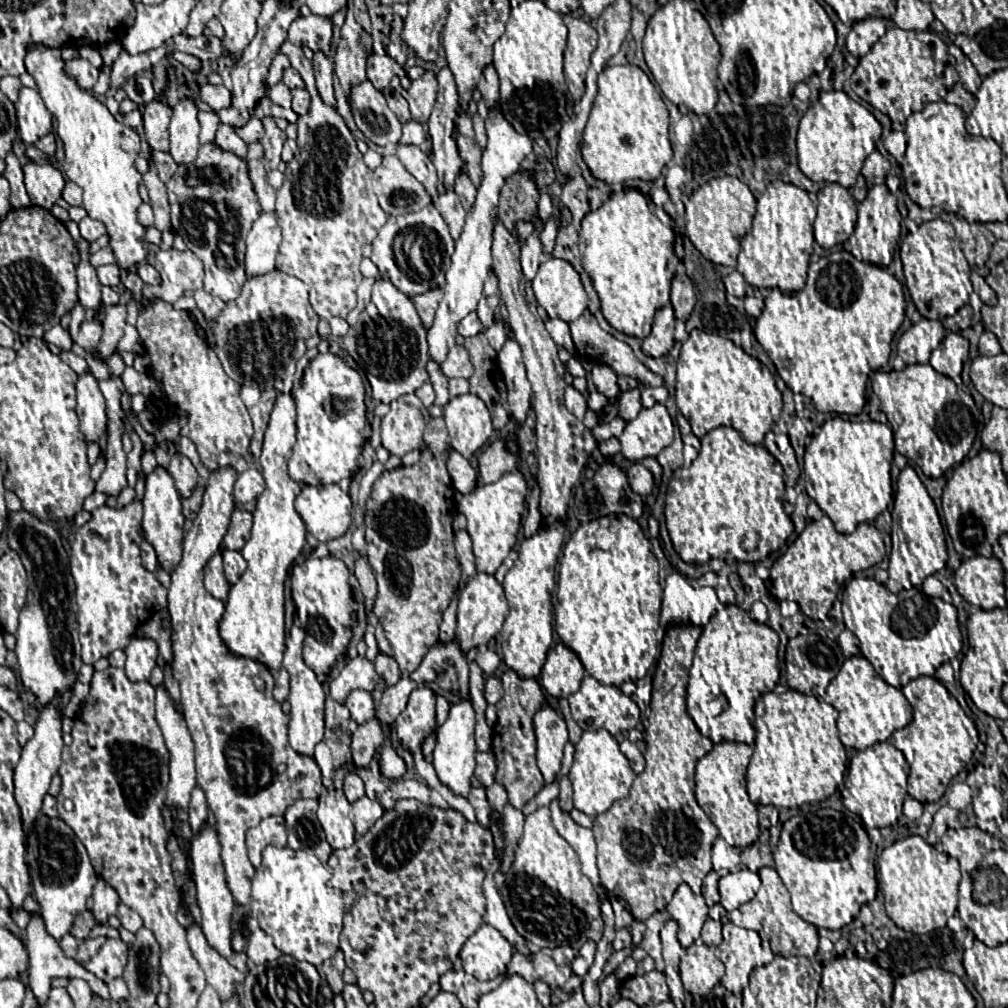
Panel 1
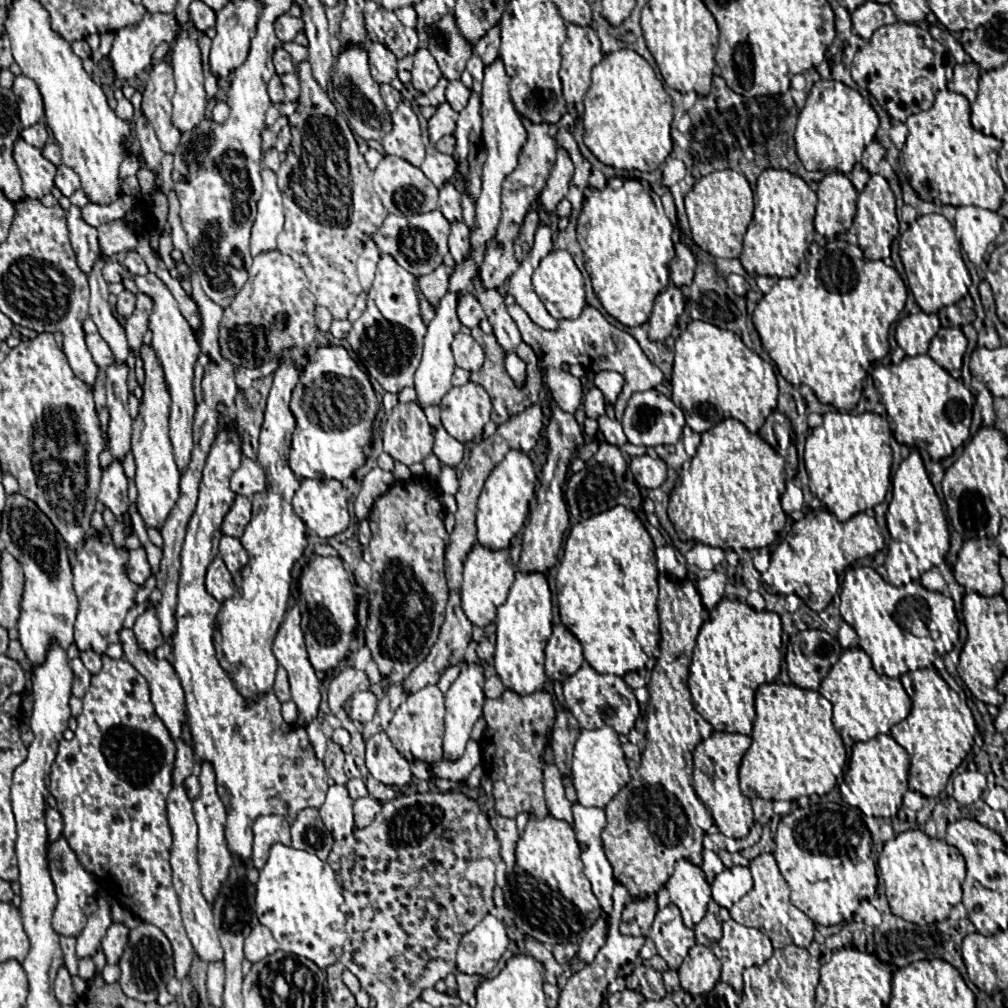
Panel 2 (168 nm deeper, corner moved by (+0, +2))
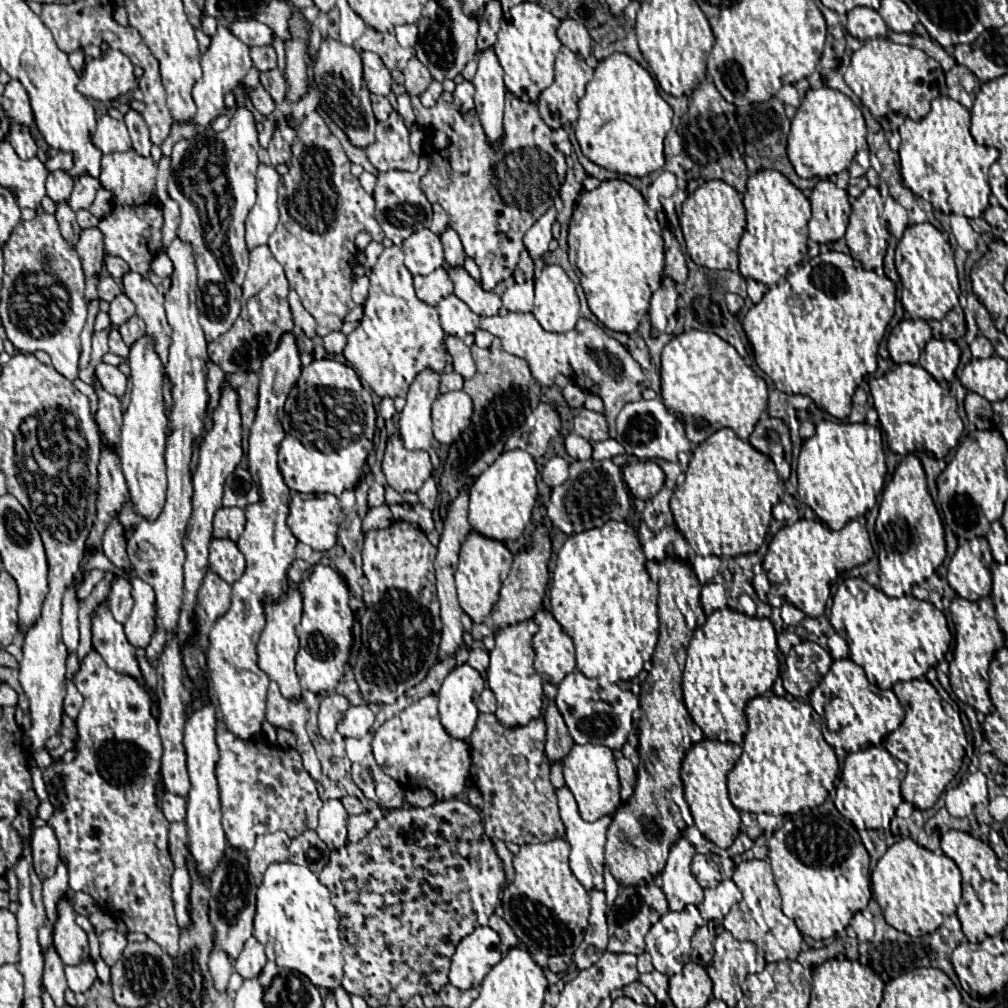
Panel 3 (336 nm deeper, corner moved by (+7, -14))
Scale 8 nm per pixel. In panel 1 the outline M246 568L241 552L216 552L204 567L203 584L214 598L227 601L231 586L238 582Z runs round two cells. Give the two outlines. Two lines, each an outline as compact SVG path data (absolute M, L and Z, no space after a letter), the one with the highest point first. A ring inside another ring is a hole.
M223 550L221 553L223 556L224 575L228 584L234 586L246 571L247 563L244 561L241 552Z
M221 551L216 552L204 567L203 584L214 598L227 601L231 586L224 575Z

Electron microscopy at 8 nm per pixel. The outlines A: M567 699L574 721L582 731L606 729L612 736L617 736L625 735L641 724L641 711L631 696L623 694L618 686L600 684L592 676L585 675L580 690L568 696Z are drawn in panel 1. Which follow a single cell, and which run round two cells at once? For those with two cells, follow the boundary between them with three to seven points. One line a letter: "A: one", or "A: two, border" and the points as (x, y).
A: one

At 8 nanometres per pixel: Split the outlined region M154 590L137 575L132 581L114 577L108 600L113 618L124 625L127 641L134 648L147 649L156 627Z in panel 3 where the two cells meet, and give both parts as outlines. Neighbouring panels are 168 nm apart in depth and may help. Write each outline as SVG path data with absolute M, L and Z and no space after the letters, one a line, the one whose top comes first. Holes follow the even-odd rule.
M137 575L130 581L133 596L133 610L125 621L124 632L127 641L134 648L147 649L156 627L154 590Z
M124 576L114 577L108 600L110 603L108 608L113 618L124 625L134 605L130 580L127 580Z

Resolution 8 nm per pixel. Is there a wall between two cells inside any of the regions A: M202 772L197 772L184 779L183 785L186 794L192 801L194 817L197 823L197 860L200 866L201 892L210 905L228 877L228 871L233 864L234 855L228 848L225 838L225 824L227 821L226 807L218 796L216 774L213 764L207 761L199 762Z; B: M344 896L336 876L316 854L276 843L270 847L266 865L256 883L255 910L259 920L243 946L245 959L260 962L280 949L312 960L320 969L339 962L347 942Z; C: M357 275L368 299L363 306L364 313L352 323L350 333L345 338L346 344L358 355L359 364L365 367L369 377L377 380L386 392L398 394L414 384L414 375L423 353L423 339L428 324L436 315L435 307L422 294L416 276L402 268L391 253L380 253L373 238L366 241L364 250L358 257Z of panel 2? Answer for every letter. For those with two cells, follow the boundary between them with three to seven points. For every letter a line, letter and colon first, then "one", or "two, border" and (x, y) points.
A: two, border (197, 774), (200, 788), (193, 801)
B: two, border (259, 923), (271, 933), (279, 948)
C: two, border (381, 253), (376, 264), (371, 286), (367, 292)

